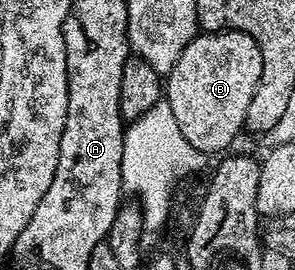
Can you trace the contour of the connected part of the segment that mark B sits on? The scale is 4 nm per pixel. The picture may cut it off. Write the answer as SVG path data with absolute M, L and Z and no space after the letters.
M227 30L204 32L178 54L178 62L168 71L162 92L170 110L174 110L182 138L199 152L223 153L228 150L223 148L230 147L236 135L245 131L246 109L250 98L254 98L258 78L262 78L262 50L250 34Z

